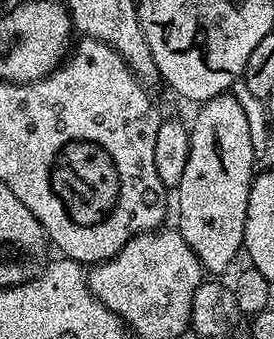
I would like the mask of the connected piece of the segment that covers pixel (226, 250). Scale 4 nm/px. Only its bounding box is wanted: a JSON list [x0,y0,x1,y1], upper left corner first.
[178,92,256,275]

